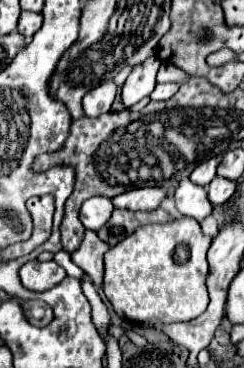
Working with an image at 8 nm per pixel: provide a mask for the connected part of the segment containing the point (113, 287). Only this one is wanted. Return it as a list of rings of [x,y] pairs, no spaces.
[[[181,181],[175,191],[175,203],[177,211],[187,217],[179,217],[165,225],[145,225],[139,227],[135,233],[131,233],[127,239],[123,239],[119,245],[111,247],[105,253],[105,277],[103,277],[103,291],[109,303],[113,305],[113,311],[121,317],[125,317],[131,323],[155,327],[155,325],[167,325],[167,323],[183,323],[199,317],[209,303],[207,297],[207,247],[211,243],[211,237],[203,235],[197,221],[205,219],[213,205],[207,199],[207,189],[201,185],[195,185],[191,181]]]

